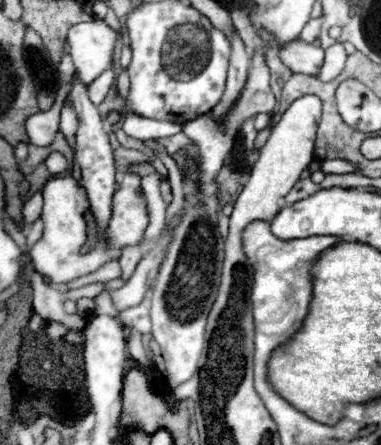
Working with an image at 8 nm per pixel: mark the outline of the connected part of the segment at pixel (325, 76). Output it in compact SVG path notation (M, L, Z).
M337 42L337 44L329 46L329 48L325 50L325 62L323 62L323 66L319 68L319 72L317 72L317 78L319 78L321 82L331 82L331 80L343 70L345 58L347 58L347 54L345 54L345 50L343 50L343 44Z

